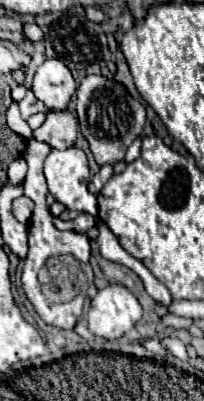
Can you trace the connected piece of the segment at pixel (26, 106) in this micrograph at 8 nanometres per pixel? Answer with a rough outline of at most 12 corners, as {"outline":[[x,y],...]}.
{"outline":[[28,88],[20,100],[22,118],[30,118],[36,112],[44,112],[42,102]]}

